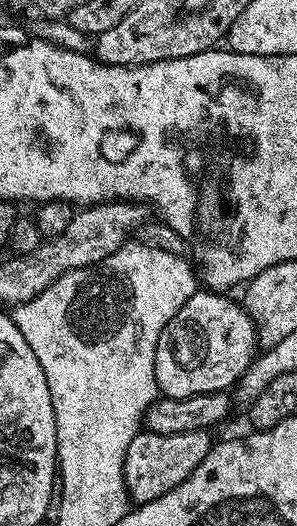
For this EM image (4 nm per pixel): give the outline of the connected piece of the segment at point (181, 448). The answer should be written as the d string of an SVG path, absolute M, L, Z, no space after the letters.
M143 430L128 445L128 453L124 457L124 485L130 494L131 504L147 503L164 497L180 481L184 481L208 457L212 446L210 431L189 431L188 433L172 433L161 435Z

